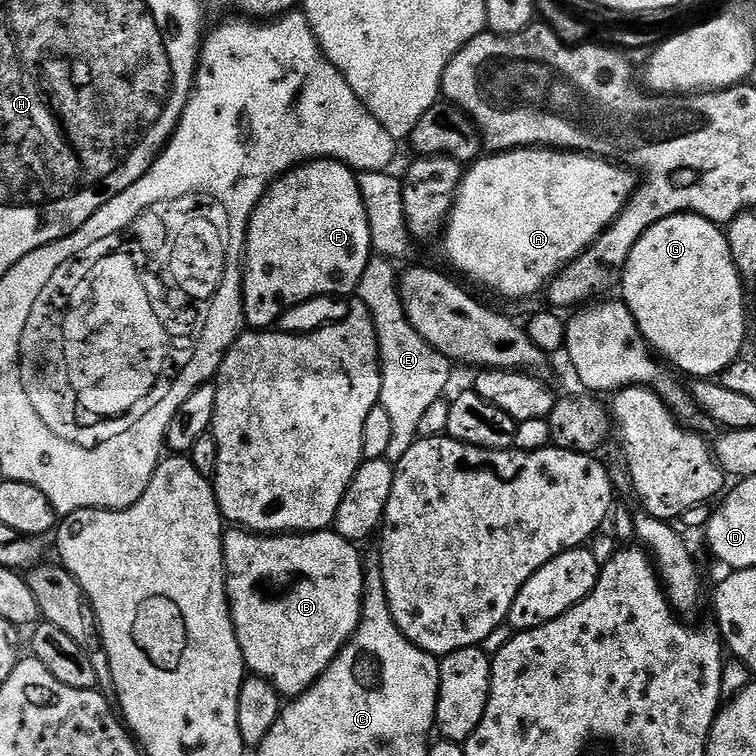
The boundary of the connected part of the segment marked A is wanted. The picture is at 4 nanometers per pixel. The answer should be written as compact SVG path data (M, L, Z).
M533 146L485 155L465 171L464 181L456 192L452 214L442 233L444 256L453 273L461 272L500 296L524 300L539 292L541 295L573 260L589 251L593 242L615 223L637 187L635 171L619 162L582 152Z

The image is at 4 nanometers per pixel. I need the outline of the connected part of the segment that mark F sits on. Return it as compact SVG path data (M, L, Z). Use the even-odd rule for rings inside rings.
M310 160L285 172L269 187L256 208L244 245L244 319L249 325L268 330L280 316L280 308L300 304L315 296L355 293L368 260L374 255L370 222L359 193L357 173L336 160Z

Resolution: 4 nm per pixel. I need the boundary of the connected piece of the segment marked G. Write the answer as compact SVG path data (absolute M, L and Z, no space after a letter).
M680 212L676 216L671 216L654 226L650 226L650 230L646 230L646 234L642 234L642 238L638 238L638 242L624 267L622 301L629 308L633 318L636 319L637 326L639 326L640 332L648 344L657 353L660 351L674 367L689 372L689 377L692 378L716 378L741 359L743 353L740 351L743 350L744 339L748 336L748 312L744 309L744 288L746 288L746 284L745 281L741 280L738 270L734 266L734 258L730 254L727 235L704 216L697 216L695 212Z

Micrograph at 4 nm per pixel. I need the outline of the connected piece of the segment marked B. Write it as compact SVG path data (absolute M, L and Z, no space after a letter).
M232 526L224 533L224 571L228 578L228 606L232 609L232 621L236 627L236 637L244 655L244 662L249 673L268 680L284 698L297 698L311 688L328 667L332 660L344 649L360 625L360 611L364 605L364 573L366 564L360 561L360 552L353 541L342 538L334 530L310 532L307 534L257 534L239 526Z

